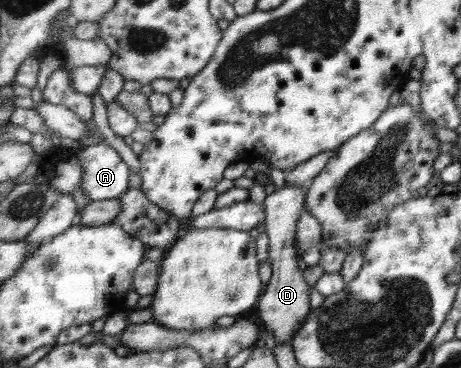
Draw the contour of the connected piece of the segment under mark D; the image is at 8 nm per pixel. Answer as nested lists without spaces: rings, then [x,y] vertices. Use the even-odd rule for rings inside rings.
[[[285,184],[280,189],[274,190],[270,195],[266,195],[263,205],[265,207],[265,229],[269,238],[268,257],[271,259],[272,276],[265,293],[261,296],[260,307],[257,308],[259,322],[263,329],[271,331],[277,344],[289,343],[293,340],[293,335],[297,334],[300,324],[305,321],[312,309],[309,295],[311,295],[311,283],[305,283],[303,273],[299,271],[297,263],[297,223],[299,217],[305,213],[305,199],[308,197],[308,184],[303,186],[291,186]]]

